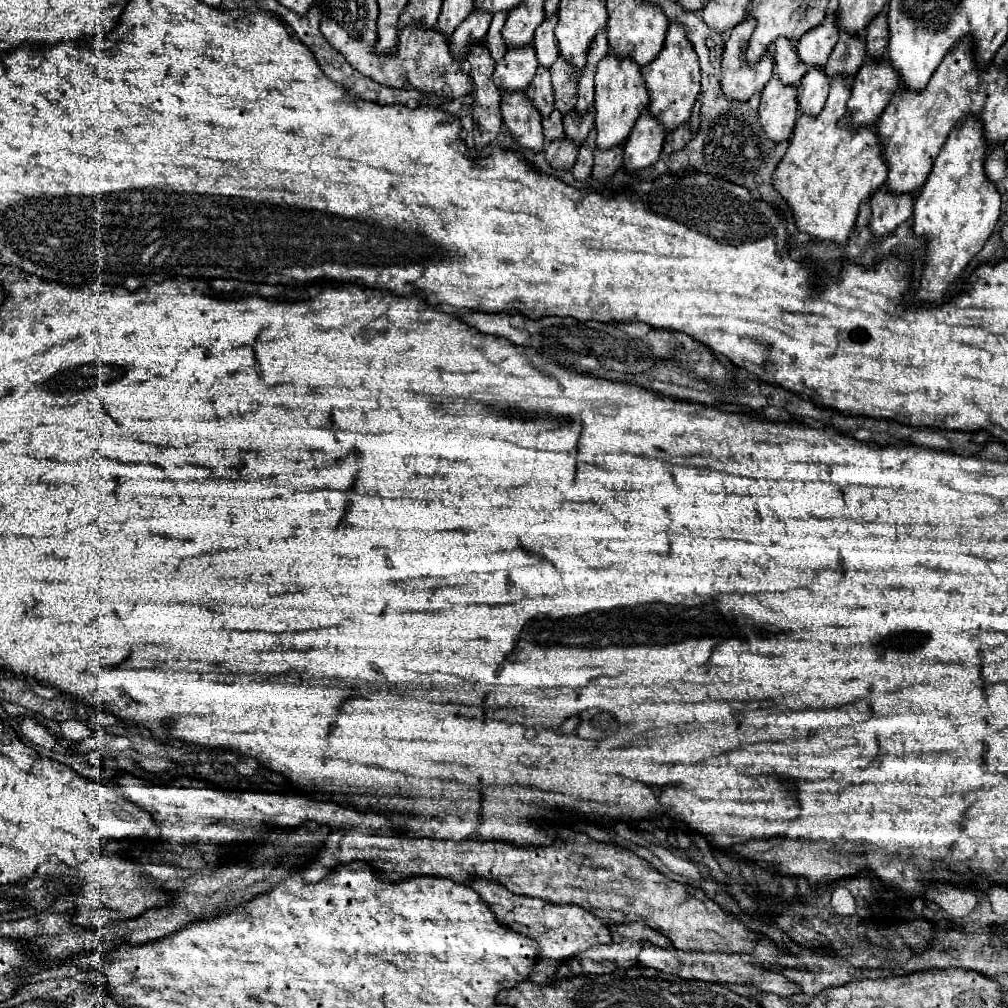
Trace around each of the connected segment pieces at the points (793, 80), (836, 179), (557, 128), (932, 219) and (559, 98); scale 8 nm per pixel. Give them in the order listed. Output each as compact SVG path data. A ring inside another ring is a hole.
M778 38L770 46L770 50L774 52L774 60L776 60L774 72L780 76L784 84L796 86L808 68L806 64L802 64L802 60L798 60L798 52L794 52L794 42L786 38Z
M832 80L830 96L824 110L810 120L800 116L792 132L790 148L780 160L772 184L792 206L796 226L820 240L832 240L840 246L848 242L854 228L858 206L864 198L882 188L888 178L888 166L882 156L882 142L876 128L862 132L846 132L838 124L846 116L846 100L850 98L848 80Z
M554 108L550 116L542 118L542 126L544 126L544 138L548 142L552 140L560 140L564 136L564 128L562 128L562 114Z
M966 116L960 120L954 130L950 132L946 144L942 146L938 158L934 160L932 172L924 186L920 188L920 194L916 196L914 204L914 232L918 236L924 236L928 240L928 254L926 254L926 266L922 276L920 292L916 294L918 300L936 302L944 296L946 288L956 280L956 276L966 268L972 256L976 256L984 242L990 238L990 234L996 228L996 222L1000 218L1000 192L994 182L984 172L984 160L986 160L988 144L984 140L984 126L978 116Z
M562 56L552 64L552 86L556 102L554 106L560 112L568 112L576 108L576 92L578 92L578 80L574 80L574 72L570 72L570 64L562 60Z

